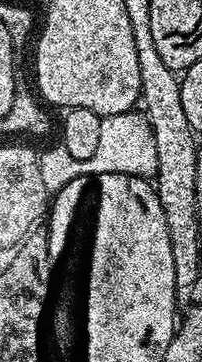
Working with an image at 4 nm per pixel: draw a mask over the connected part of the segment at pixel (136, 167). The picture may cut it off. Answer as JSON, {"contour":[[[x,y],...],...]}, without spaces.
{"contour":[[[132,112],[101,118],[99,146],[94,150],[93,156],[89,156],[89,160],[73,160],[73,156],[65,152],[62,144],[55,144],[48,150],[39,150],[41,180],[45,183],[48,195],[54,196],[61,188],[65,188],[65,184],[69,184],[69,180],[77,180],[90,174],[128,174],[148,180],[154,179],[157,172],[157,144],[153,144],[152,140],[151,126],[142,113]]]}

